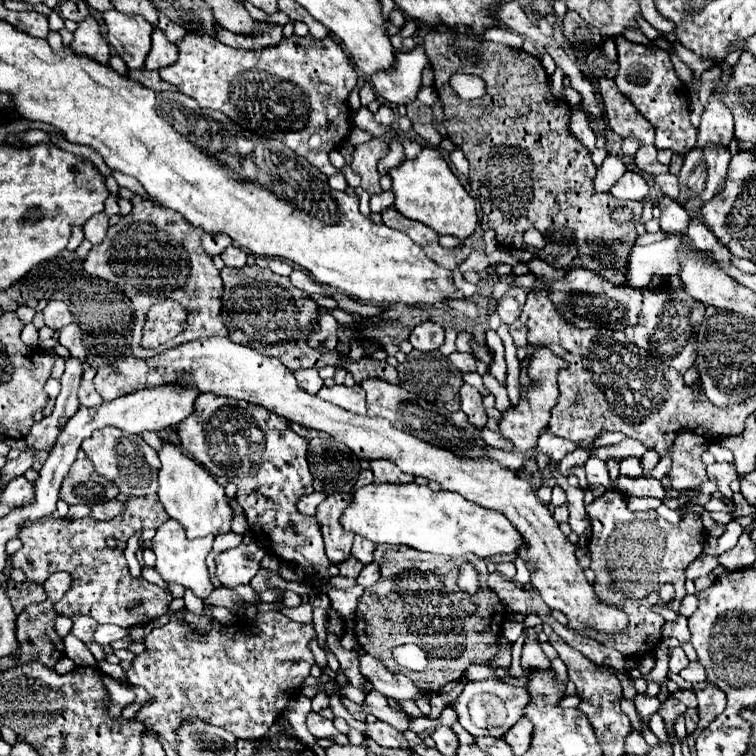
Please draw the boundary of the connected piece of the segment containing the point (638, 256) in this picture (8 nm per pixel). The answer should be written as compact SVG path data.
M667 236L661 242L649 246L633 246L627 266L625 266L625 280L633 288L645 288L653 276L665 276L679 272L679 258L677 258L679 240L675 236Z

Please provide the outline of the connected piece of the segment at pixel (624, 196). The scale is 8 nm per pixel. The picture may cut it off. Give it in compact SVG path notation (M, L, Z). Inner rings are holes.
M627 170L611 188L611 194L621 200L643 200L649 194L647 180L633 170Z

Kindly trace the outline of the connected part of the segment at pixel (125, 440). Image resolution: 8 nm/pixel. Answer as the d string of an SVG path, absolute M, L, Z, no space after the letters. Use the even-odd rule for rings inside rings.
M103 428L99 432L93 432L91 438L83 440L81 448L87 454L87 458L93 462L95 472L111 480L119 488L119 492L127 496L147 496L157 492L159 458L157 452L141 436L127 434L119 428Z

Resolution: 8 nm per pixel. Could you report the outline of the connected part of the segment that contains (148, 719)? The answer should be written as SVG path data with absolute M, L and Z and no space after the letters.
M205 606L201 616L187 608L169 612L169 622L151 630L145 652L137 654L125 672L131 684L143 686L153 698L135 714L137 720L173 746L181 724L195 720L225 728L237 738L263 738L315 664L309 650L309 642L317 638L313 624L301 624L271 610L259 612L251 624L237 628L217 622L211 616L213 608Z

